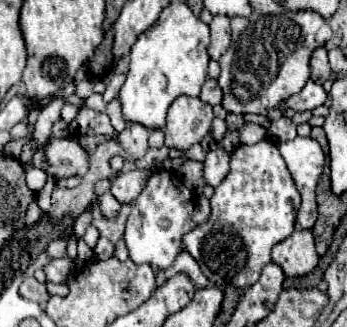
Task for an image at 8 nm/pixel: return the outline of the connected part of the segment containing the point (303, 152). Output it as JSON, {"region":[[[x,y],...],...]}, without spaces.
{"region":[[[301,136],[287,142],[279,142],[279,152],[301,194],[301,206],[297,210],[295,230],[311,228],[317,220],[315,186],[323,172],[325,154],[313,138],[301,138]]]}

